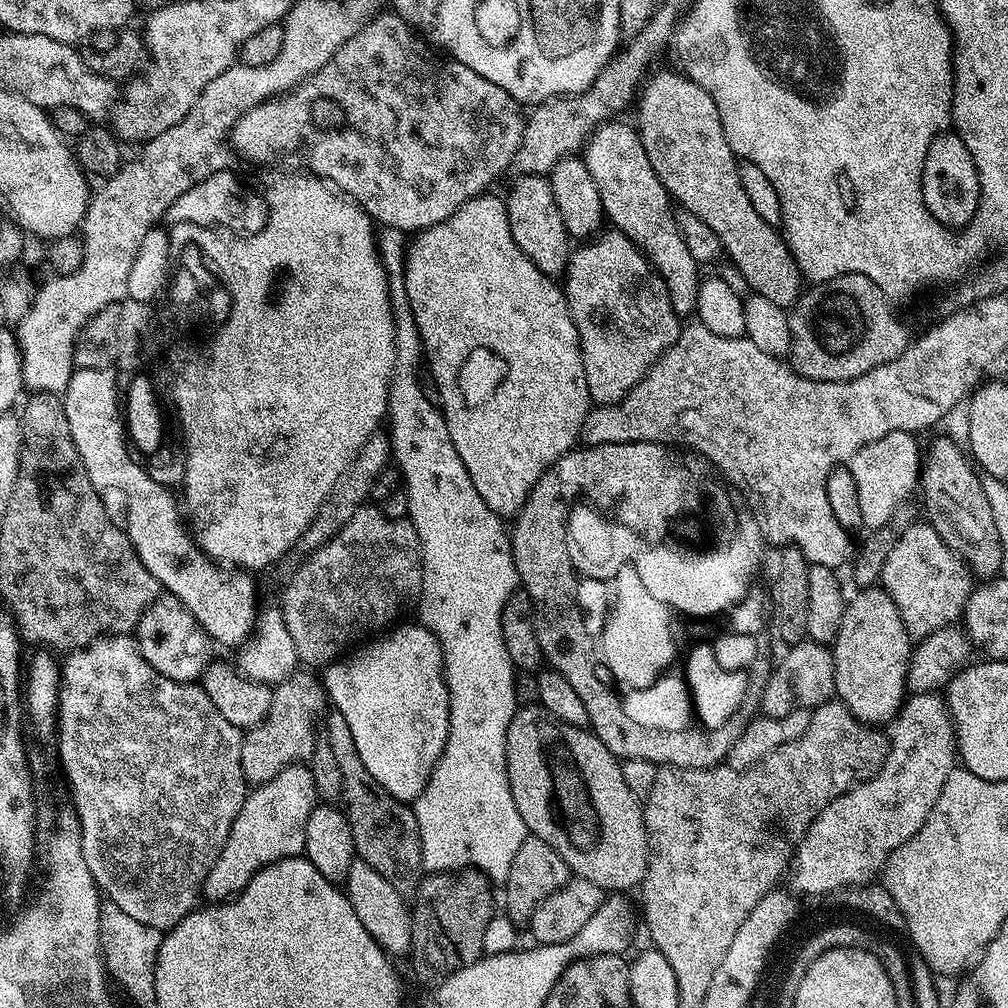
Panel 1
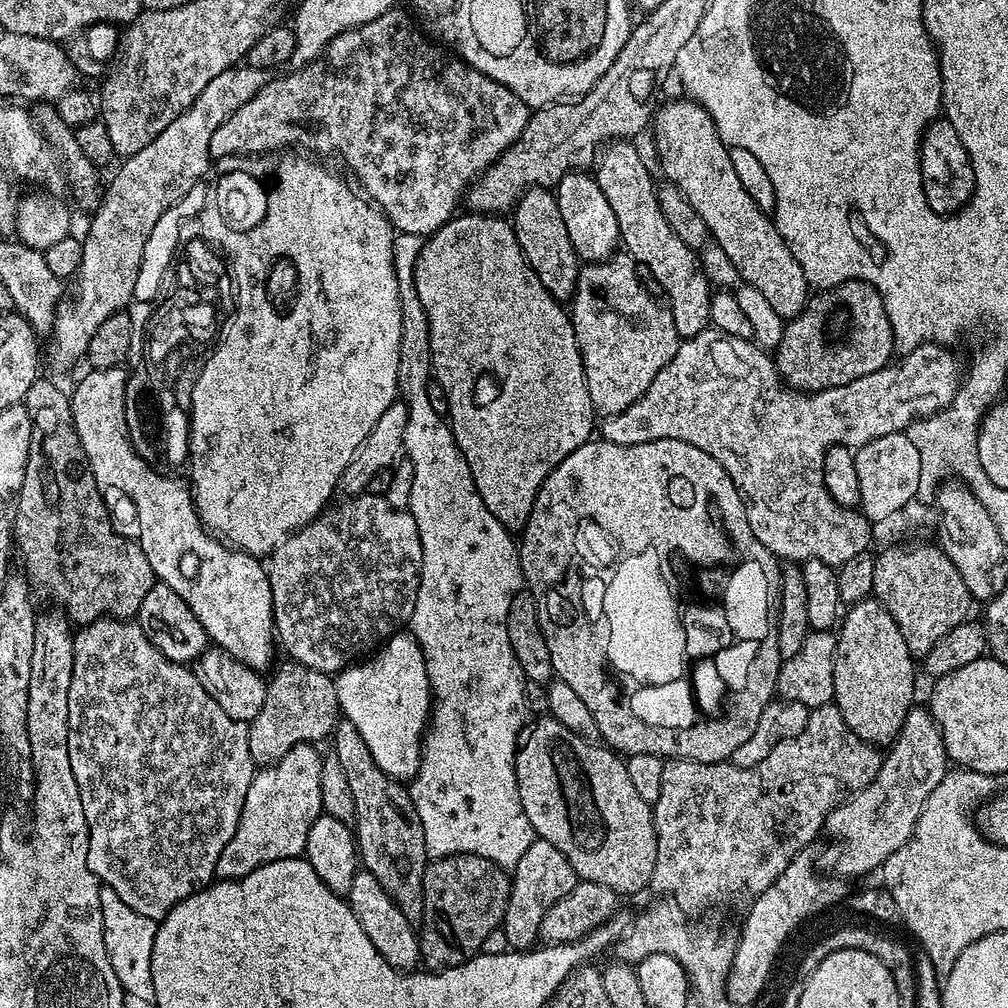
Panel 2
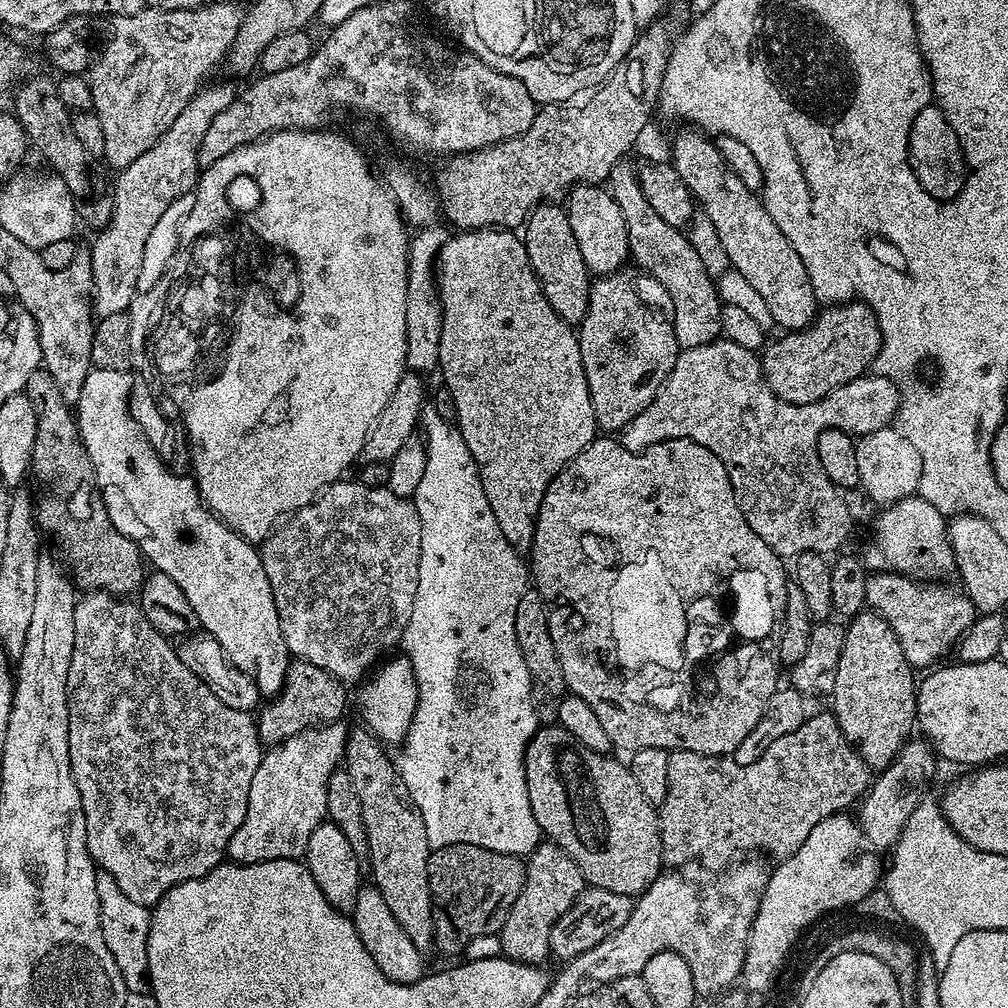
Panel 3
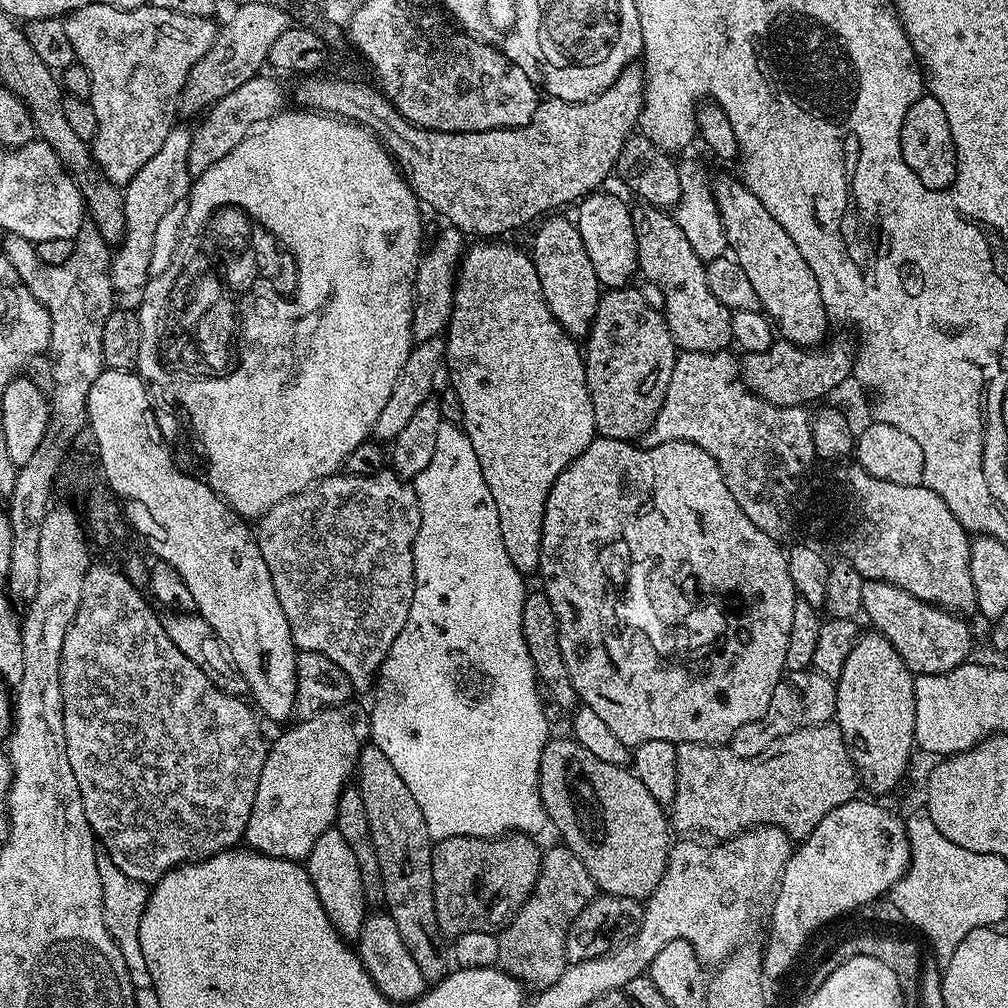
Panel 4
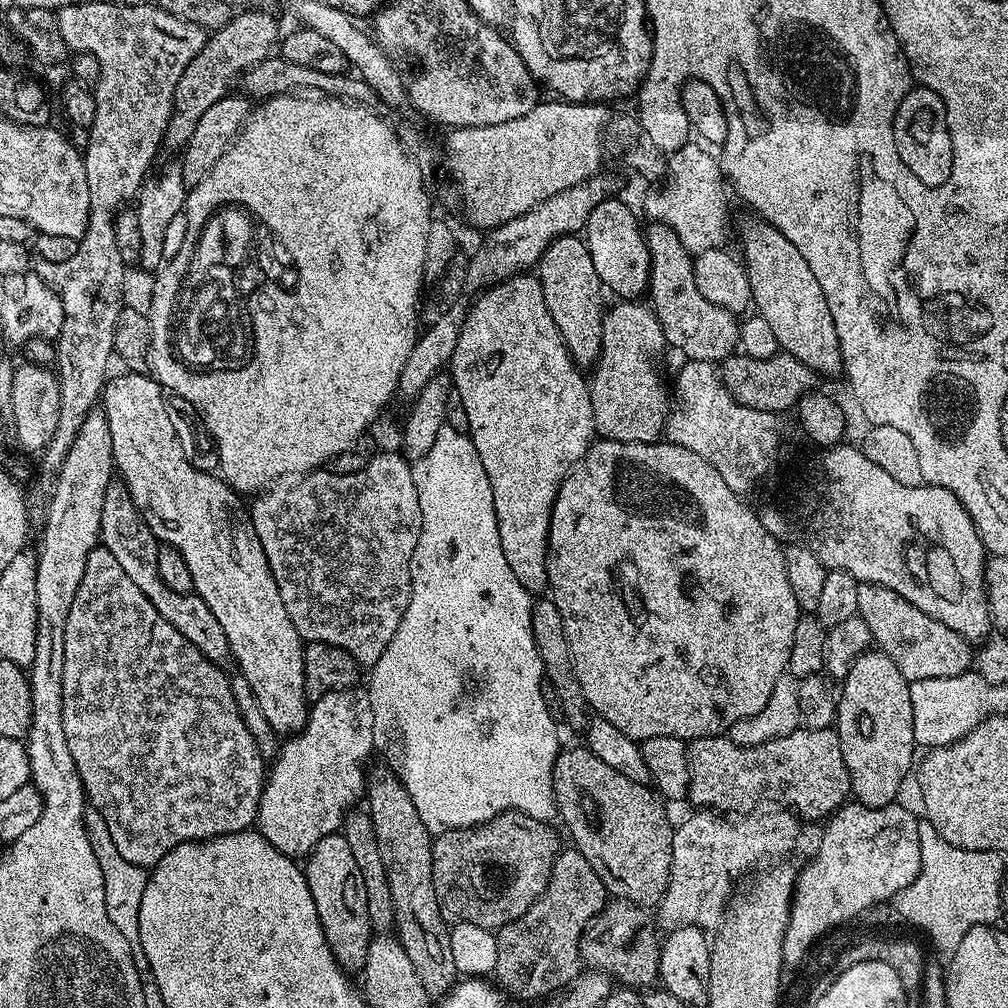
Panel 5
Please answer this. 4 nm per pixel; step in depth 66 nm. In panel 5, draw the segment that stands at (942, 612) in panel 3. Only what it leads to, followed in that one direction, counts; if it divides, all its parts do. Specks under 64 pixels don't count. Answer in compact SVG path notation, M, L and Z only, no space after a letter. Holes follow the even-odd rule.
M860 583L856 615L869 627L872 644L886 653L909 682L922 678L954 678L973 667L974 648L969 641L950 630L950 626L938 622L938 618L922 614L918 606L906 602L902 594L887 586Z

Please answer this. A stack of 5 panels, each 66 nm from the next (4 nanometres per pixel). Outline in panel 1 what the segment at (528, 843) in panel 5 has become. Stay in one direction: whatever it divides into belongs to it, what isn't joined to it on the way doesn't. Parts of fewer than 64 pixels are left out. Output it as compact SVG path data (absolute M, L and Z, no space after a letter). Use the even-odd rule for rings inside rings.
M457 870L454 872L433 872L425 875L420 882L420 889L416 891L414 903L411 905L410 911L412 914L412 950L410 953L410 961L412 960L412 968L416 971L416 976L420 980L432 980L431 982L439 982L451 972L457 972L460 968L465 968L468 964L474 963L484 955L484 947L482 946L482 937L486 931L486 922L490 922L490 918L494 915L492 908L492 891L493 885L490 883L487 876L483 872L475 870Z

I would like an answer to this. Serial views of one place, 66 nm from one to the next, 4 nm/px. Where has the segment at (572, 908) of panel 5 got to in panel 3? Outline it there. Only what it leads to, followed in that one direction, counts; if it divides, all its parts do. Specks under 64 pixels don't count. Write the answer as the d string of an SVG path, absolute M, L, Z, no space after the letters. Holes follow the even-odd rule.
M541 842L527 857L524 865L524 885L518 898L514 898L514 906L510 906L506 914L506 922L500 927L498 935L501 953L507 959L518 961L519 964L543 965L545 963L543 960L549 959L552 950L550 934L553 922L562 914L566 914L566 910L570 910L570 906L579 898L585 887L584 875L578 870L576 863L557 844Z

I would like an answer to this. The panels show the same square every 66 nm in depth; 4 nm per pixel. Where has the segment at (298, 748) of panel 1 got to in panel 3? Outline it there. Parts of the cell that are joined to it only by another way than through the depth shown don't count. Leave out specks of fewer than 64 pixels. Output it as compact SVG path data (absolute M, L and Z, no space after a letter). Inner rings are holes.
M293 659L286 670L282 690L278 695L271 697L255 717L261 745L280 744L302 730L315 728L317 724L339 721L343 717L340 715L344 712L344 691L345 685L335 680L326 670L322 670L322 666Z

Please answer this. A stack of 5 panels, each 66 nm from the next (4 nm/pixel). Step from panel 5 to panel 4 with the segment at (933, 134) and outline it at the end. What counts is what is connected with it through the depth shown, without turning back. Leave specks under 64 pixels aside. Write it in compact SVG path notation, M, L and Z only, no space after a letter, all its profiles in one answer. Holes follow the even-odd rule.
M925 94L910 106L910 110L906 110L900 145L906 166L910 166L922 186L932 192L942 192L952 185L956 177L956 147L950 134L950 122L946 122L946 110L942 110L938 98Z

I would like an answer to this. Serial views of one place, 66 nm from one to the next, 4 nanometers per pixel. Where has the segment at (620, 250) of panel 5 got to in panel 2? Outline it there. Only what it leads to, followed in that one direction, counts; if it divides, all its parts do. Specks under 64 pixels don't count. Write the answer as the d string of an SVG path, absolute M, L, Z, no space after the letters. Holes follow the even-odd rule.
M587 171L568 172L555 186L558 210L562 214L562 222L566 222L566 231L570 233L570 242L577 256L584 262L606 260L621 247L618 218L614 218L606 194L598 186L598 182Z

